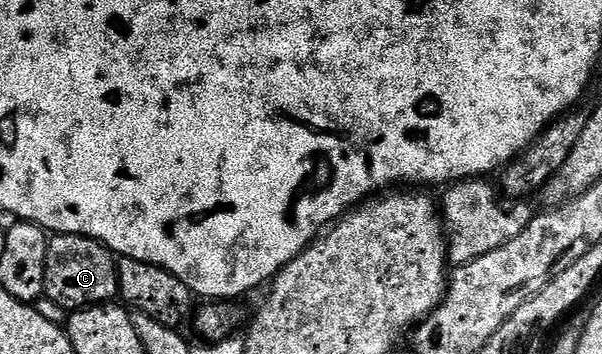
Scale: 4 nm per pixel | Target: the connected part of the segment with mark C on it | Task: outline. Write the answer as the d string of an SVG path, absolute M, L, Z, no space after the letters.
M54 234L49 237L48 258L46 259L46 291L45 299L56 302L64 310L77 310L79 308L88 308L95 304L104 304L113 301L118 296L118 260L115 253L111 252L105 244L98 240L93 240L91 236L77 236L76 234Z

